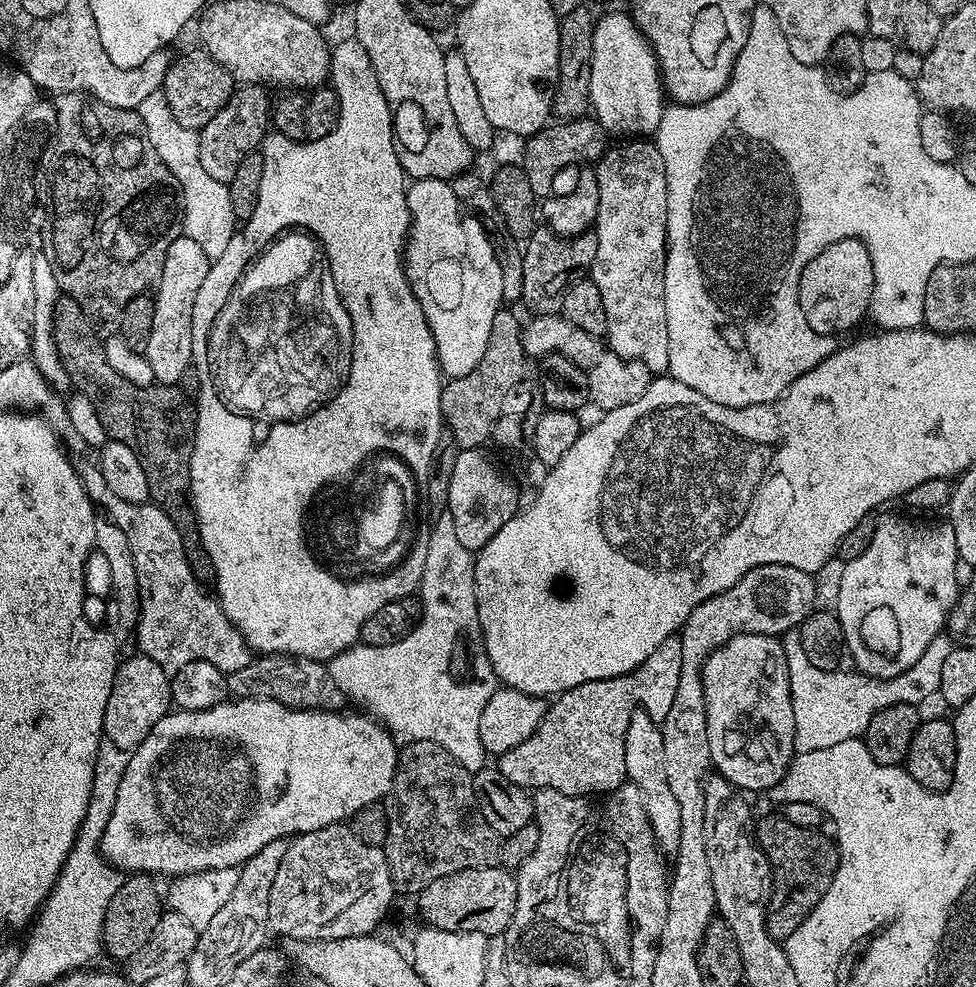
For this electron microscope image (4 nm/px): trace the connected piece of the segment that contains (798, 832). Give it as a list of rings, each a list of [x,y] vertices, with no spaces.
[[[782,818],[764,820],[755,825],[756,843],[772,865],[772,897],[768,899],[768,933],[778,941],[785,941],[806,922],[806,918],[818,906],[822,894],[830,886],[840,865],[840,850],[823,836],[823,831],[794,826]]]

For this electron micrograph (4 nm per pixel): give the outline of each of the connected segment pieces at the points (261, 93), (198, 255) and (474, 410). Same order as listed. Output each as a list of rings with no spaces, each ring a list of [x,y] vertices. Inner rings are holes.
[[[246,84],[237,87],[226,106],[206,122],[204,128],[199,129],[200,145],[198,157],[202,167],[218,182],[228,184],[234,178],[242,158],[246,154],[257,151],[264,143],[264,137],[270,131],[270,96],[269,89],[263,84]]]
[[[181,234],[170,242],[170,250],[166,250],[166,262],[162,266],[162,274],[154,288],[154,326],[150,330],[150,342],[144,347],[144,357],[150,362],[150,370],[154,370],[157,384],[179,385],[184,375],[189,375],[192,362],[192,323],[194,322],[194,298],[198,298],[198,290],[202,290],[202,282],[206,282],[206,274],[210,267],[205,251],[194,242],[193,238]]]
[[[502,306],[498,314],[494,314],[494,323],[490,325],[490,342],[486,346],[486,354],[482,354],[482,362],[478,362],[478,366],[474,366],[470,374],[451,377],[440,390],[440,415],[447,431],[451,432],[453,438],[456,439],[457,448],[461,450],[480,448],[484,446],[484,443],[489,443],[492,428],[496,425],[496,419],[500,417],[502,398],[506,398],[506,394],[510,394],[510,390],[514,390],[514,386],[526,376],[524,372],[526,357],[522,346],[522,334],[524,333],[522,320],[519,320],[508,308],[511,307]]]

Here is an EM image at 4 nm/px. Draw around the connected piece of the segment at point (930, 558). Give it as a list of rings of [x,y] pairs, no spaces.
[[[880,516],[876,521],[876,529],[874,530],[874,538],[870,538],[870,546],[866,546],[866,550],[862,550],[862,554],[858,554],[858,558],[847,561],[843,565],[844,573],[840,576],[840,585],[836,588],[836,605],[834,611],[838,622],[842,626],[842,634],[844,635],[844,646],[847,655],[852,656],[855,671],[862,673],[863,676],[873,676],[879,680],[886,678],[894,678],[898,674],[902,674],[902,670],[908,670],[910,666],[914,666],[914,662],[918,662],[918,658],[922,658],[922,650],[926,650],[926,646],[930,646],[930,642],[934,642],[936,636],[941,635],[945,631],[948,615],[952,613],[952,608],[956,605],[958,599],[958,585],[956,583],[956,565],[960,563],[960,555],[958,554],[958,546],[954,542],[954,526],[948,524],[947,519],[932,520],[936,518],[920,518],[924,520],[907,520],[904,516]]]

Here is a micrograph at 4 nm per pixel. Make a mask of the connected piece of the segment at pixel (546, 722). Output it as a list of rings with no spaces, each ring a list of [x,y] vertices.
[[[625,677],[582,682],[582,686],[561,692],[547,705],[538,730],[534,730],[526,742],[521,742],[519,746],[514,746],[514,750],[506,750],[499,756],[500,773],[510,778],[514,786],[525,790],[549,788],[567,796],[585,798],[596,794],[592,792],[615,792],[626,780],[626,726],[630,726],[630,718],[637,708],[637,703],[631,698],[631,686]]]

